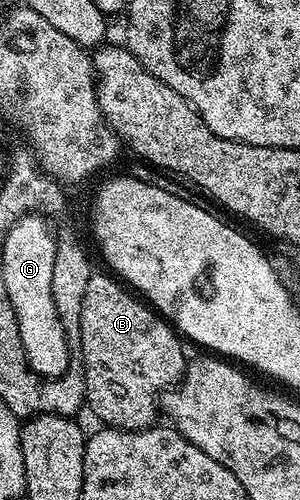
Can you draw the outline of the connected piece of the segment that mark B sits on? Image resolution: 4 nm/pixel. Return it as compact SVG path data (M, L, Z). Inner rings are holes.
M92 274L82 297L78 338L86 407L101 419L104 427L116 427L119 431L143 431L157 422L158 397L175 387L184 375L185 344L167 319L157 314L147 302L137 298L119 278L108 275Z

